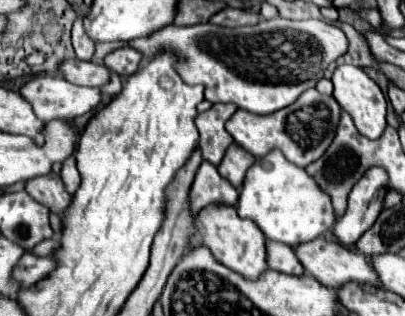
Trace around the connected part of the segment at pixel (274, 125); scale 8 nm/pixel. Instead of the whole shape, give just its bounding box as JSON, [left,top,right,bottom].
[226,88,342,168]

